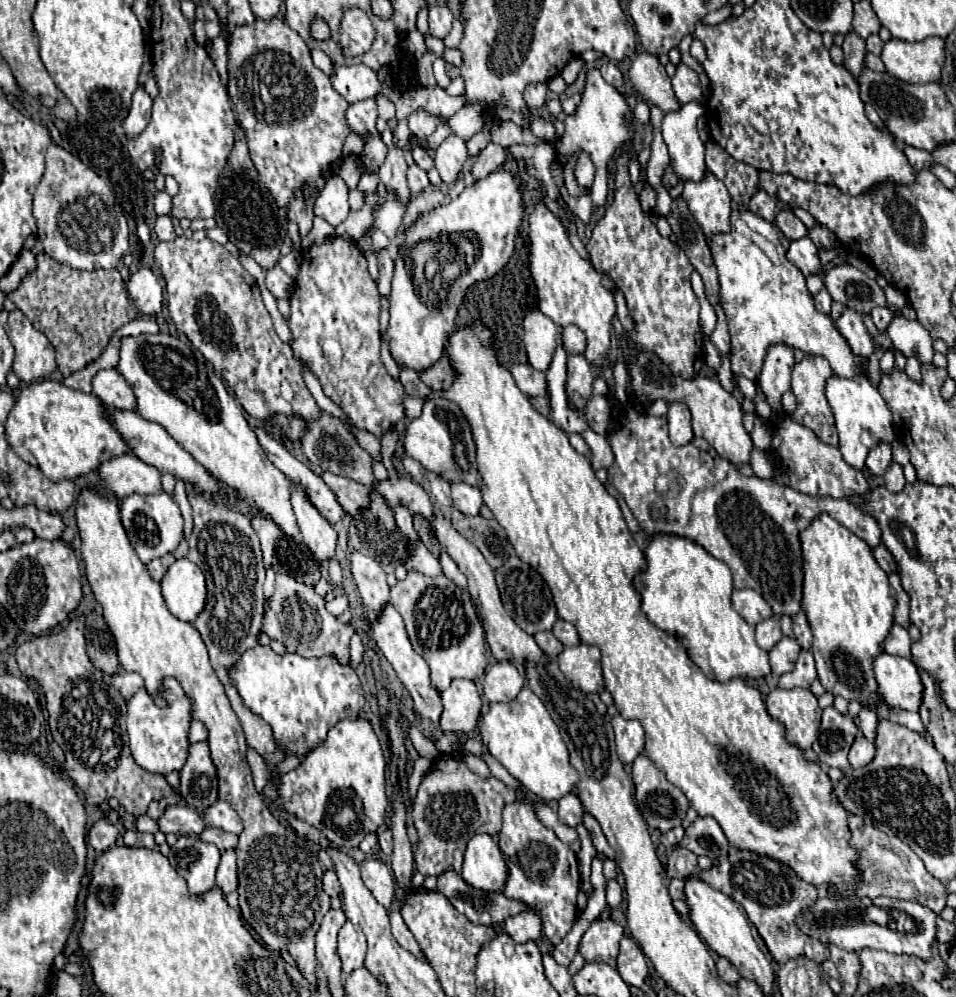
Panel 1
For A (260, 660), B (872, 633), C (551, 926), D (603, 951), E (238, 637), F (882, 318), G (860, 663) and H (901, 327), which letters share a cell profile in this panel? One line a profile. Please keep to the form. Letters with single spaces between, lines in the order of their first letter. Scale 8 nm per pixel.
A
B G
C
D
E
F
H

